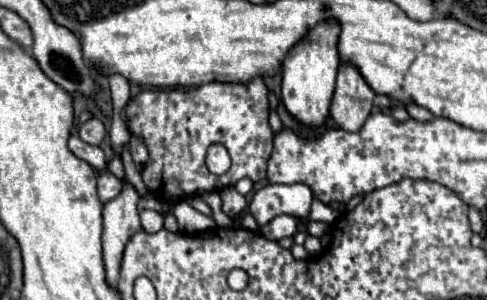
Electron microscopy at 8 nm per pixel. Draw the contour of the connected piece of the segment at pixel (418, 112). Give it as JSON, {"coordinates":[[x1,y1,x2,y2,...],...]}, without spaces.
{"coordinates":[[407,104,407,112,409,112,411,118,415,118,415,120,419,120,419,122,429,122,429,120,435,118,429,110,425,110,425,108,417,106,417,104]]}

